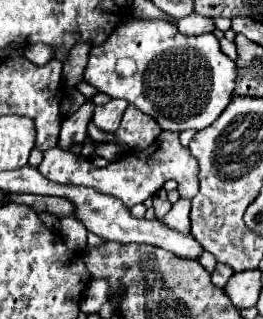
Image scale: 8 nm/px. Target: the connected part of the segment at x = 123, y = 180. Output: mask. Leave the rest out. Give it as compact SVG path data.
M160 132L158 140L148 150L130 150L122 158L106 164L104 168L94 166L86 156L76 156L72 152L64 152L60 148L52 148L44 152L44 160L38 170L54 182L60 184L82 184L100 190L102 194L110 194L120 198L128 208L144 202L148 198L148 180L176 180L182 198L194 198L198 190L198 162L190 154L186 146L180 144L180 136L176 132Z

